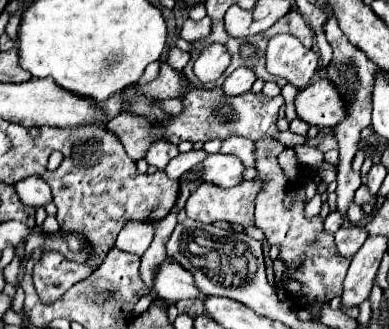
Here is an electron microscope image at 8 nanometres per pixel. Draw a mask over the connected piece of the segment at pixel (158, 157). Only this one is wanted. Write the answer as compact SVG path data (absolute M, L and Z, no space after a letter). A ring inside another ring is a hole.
M157 141L157 143L153 143L153 147L147 151L145 159L147 159L149 165L153 165L153 167L157 167L157 169L163 171L163 169L169 165L169 161L171 161L173 157L177 157L177 155L179 155L177 145L171 145L171 143L165 143L165 141Z

